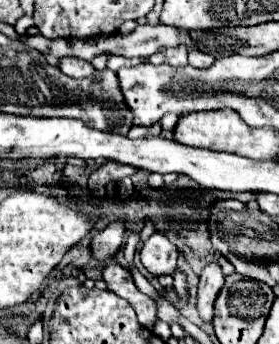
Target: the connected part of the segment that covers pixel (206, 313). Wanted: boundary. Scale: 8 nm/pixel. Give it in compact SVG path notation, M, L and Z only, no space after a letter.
M209 263L199 279L199 291L197 291L197 311L201 319L211 321L213 319L213 303L217 299L219 289L223 287L223 273L217 263Z

